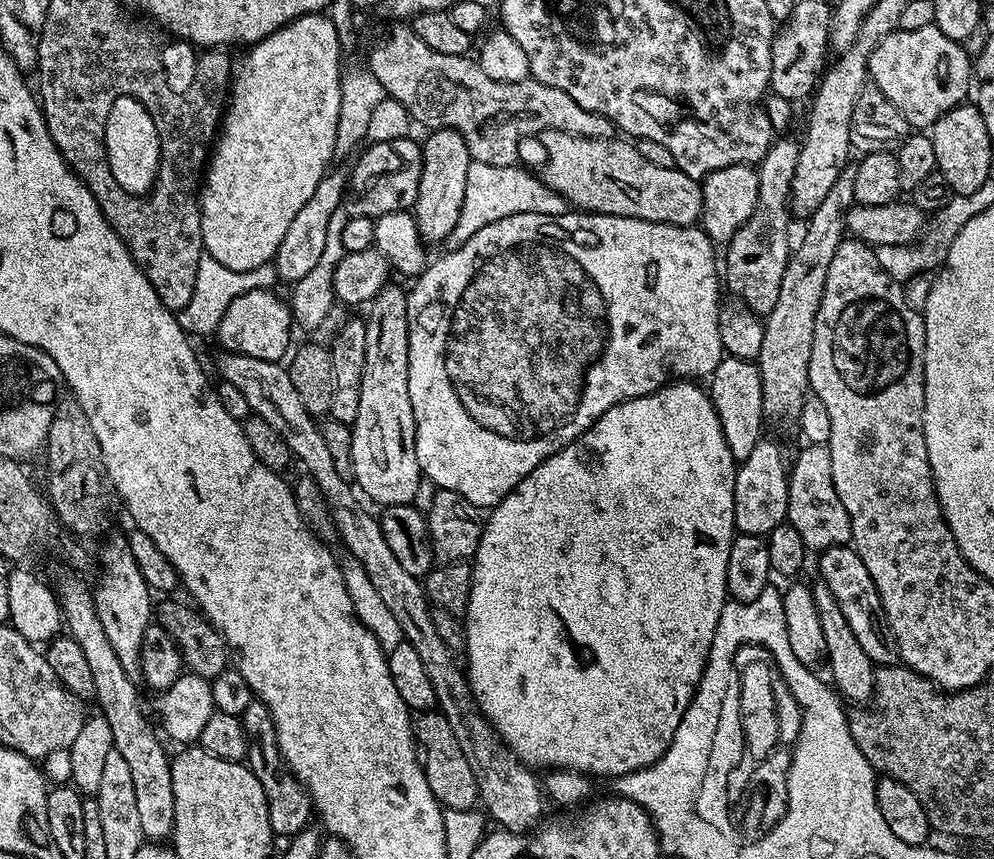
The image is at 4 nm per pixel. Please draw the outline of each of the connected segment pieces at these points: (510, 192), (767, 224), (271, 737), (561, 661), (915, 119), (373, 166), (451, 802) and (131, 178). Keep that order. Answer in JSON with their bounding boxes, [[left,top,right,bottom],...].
[[443,160,570,252],[722,186,790,314],[243,698,314,838],[463,382,738,778],[868,24,970,130],[346,139,424,218],[414,710,478,809],[108,92,162,208]]

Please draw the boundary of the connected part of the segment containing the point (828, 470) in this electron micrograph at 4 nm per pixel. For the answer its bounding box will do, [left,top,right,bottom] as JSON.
[787,444,852,550]

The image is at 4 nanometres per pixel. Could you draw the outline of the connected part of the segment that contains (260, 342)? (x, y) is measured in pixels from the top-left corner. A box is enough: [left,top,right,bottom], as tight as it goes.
[216,286,293,363]

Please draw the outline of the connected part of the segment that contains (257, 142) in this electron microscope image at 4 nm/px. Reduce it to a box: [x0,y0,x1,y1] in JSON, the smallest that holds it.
[198,15,342,273]

